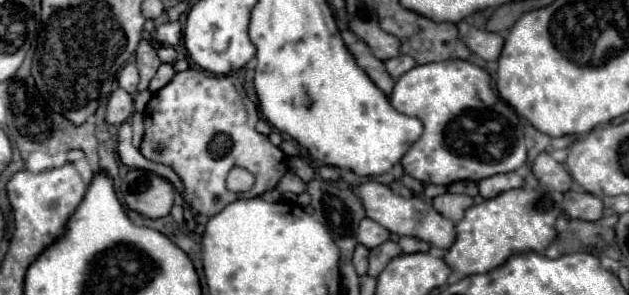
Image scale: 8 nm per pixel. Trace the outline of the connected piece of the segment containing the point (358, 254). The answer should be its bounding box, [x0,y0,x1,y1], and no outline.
[353,245,369,275]

